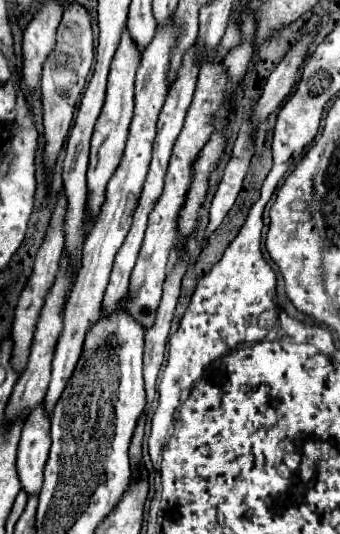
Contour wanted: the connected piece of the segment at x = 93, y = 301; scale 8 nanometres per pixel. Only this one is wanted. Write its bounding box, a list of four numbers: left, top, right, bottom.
[43,22,175,414]

